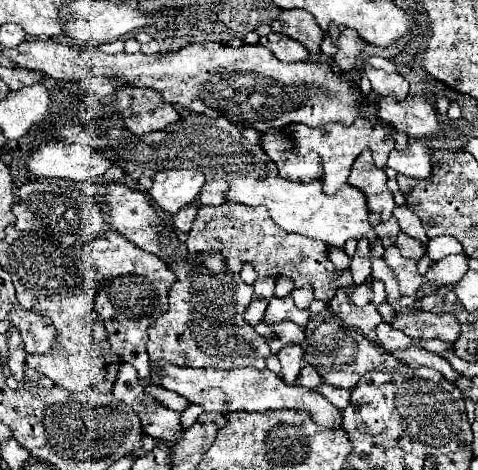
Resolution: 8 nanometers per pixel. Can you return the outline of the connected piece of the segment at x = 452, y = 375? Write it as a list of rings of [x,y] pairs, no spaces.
[[[411,346],[409,350],[399,350],[393,356],[401,358],[401,362],[405,362],[409,366],[427,366],[427,368],[433,368],[439,374],[443,374],[449,382],[457,382],[461,378],[461,374],[457,370],[453,370],[451,364],[445,358],[441,358],[441,356],[433,354],[433,352],[421,350],[421,348],[413,348]]]

